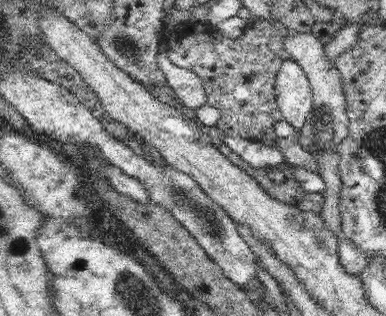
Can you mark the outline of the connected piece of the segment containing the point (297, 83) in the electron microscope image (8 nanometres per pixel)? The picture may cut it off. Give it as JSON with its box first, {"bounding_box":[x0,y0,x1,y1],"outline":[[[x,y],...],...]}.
{"bounding_box":[276,60,313,138],"outline":[[[292,60],[281,62],[276,73],[276,106],[282,117],[288,117],[296,131],[294,138],[303,129],[307,115],[313,105],[313,95],[305,70]]]}

